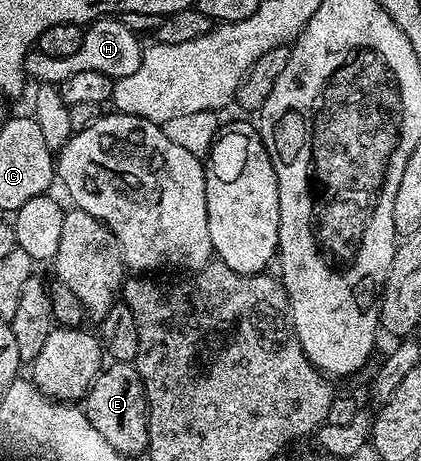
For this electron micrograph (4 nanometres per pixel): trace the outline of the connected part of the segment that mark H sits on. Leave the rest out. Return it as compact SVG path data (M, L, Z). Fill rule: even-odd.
M107 17L105 19L96 19L89 24L82 32L82 44L72 57L48 57L36 49L31 50L26 56L25 74L35 79L35 84L43 83L59 84L63 83L72 73L104 73L115 81L129 77L136 73L140 66L140 57L144 43L139 36L135 35L128 25L124 25L121 18Z

